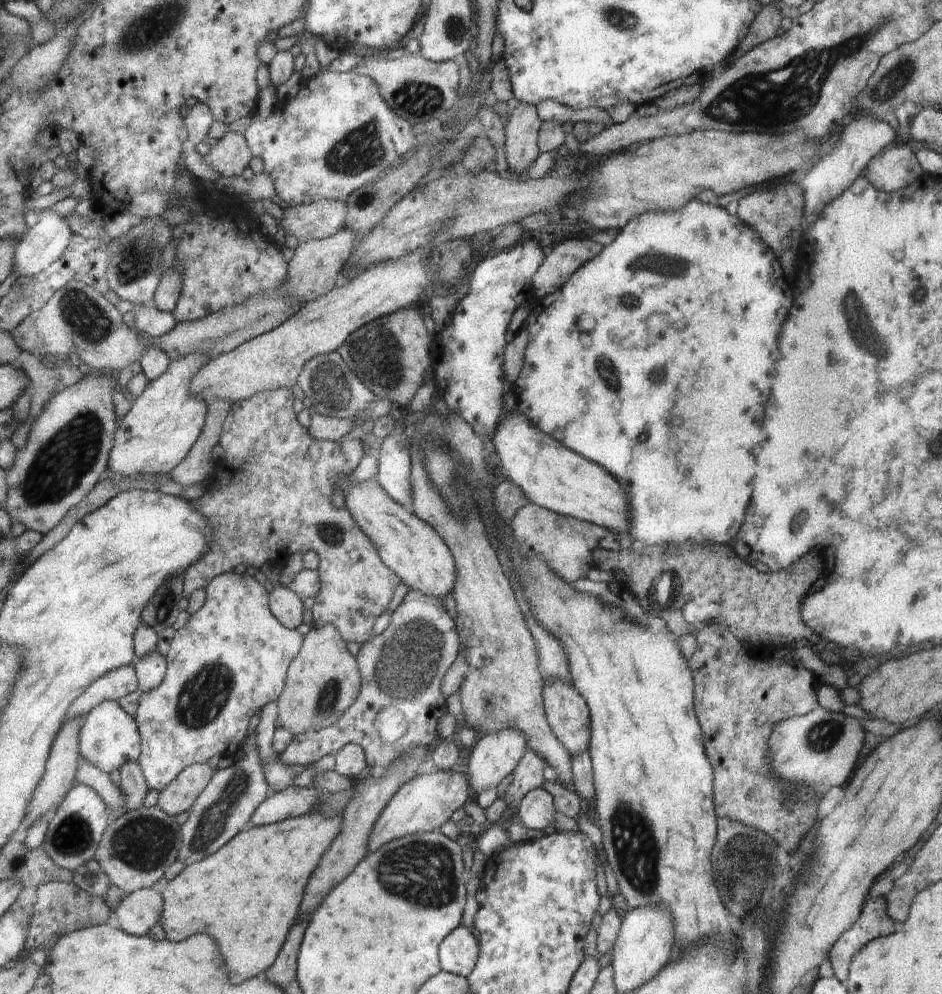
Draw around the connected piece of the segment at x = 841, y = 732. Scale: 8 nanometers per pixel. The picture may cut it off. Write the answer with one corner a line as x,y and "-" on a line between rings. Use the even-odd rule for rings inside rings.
822,707
812,712
795,715
783,720
774,728
768,744
767,757
770,761
772,776
786,788
788,782
802,782
818,788
818,798
830,788
844,786
850,778
852,768
858,760
858,752
864,744
864,728
855,718
844,713
828,712

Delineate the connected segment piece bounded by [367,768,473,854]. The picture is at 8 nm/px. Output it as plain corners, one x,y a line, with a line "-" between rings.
460,768
450,772
434,772
433,774
418,774
414,780
403,784
398,794
384,807
374,830
371,832
367,852
376,852
386,846
391,840
398,840
406,835
415,833
440,831
440,828
450,820
458,808
462,808
466,801
471,800
473,793
470,780

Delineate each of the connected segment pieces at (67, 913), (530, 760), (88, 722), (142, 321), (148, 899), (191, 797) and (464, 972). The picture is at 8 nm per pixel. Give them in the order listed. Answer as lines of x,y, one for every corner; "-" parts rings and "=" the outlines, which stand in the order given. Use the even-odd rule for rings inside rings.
52,881
42,884
36,891
38,899
33,909
33,922
26,948
31,956
40,950
48,950
50,954
63,935
76,931
80,926
108,925
113,912
104,897
89,894
74,881
=
527,749
522,762
513,771
512,784
506,790
500,792
500,797
506,802
506,806
517,806
526,798
528,792
540,788
544,784
544,768
547,761
539,753
=
109,700
94,708
86,717
81,736
81,754
100,766
104,772
122,772
126,762
139,762
144,740
136,717
130,716
118,701
=
146,303
132,311
134,325
132,328
151,336
164,336
178,326
179,320
173,312
162,312
158,305
=
159,888
140,889
122,901
117,914
121,928
133,935
144,937
162,920
165,898
=
194,764
186,768
170,787
160,792
158,806
174,816
192,810
214,780
216,771
210,764
=
466,926
455,929
440,948
440,960
444,960
444,972
467,977
475,970
478,942

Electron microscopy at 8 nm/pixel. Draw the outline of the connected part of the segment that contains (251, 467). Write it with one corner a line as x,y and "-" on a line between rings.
279,388
275,391
260,392
250,400
244,400
232,407
224,425
220,445
226,450
226,460
220,460
216,476
209,478
210,486
202,500
194,501
196,508
216,524
216,540
204,560
188,574
185,580
185,596
190,597
196,590
205,589
222,574
234,571
240,564
260,569
264,564
284,564
296,552
316,550
320,564
317,568
322,586
315,596
312,611
312,626
333,624
342,633
344,640
365,643
370,636
372,624
388,608
394,588
400,584
400,577
383,563
374,541
360,528
351,512
332,506
334,490
338,482
351,474
362,458
362,439
342,436
338,442
316,440
302,428
292,410
292,390

